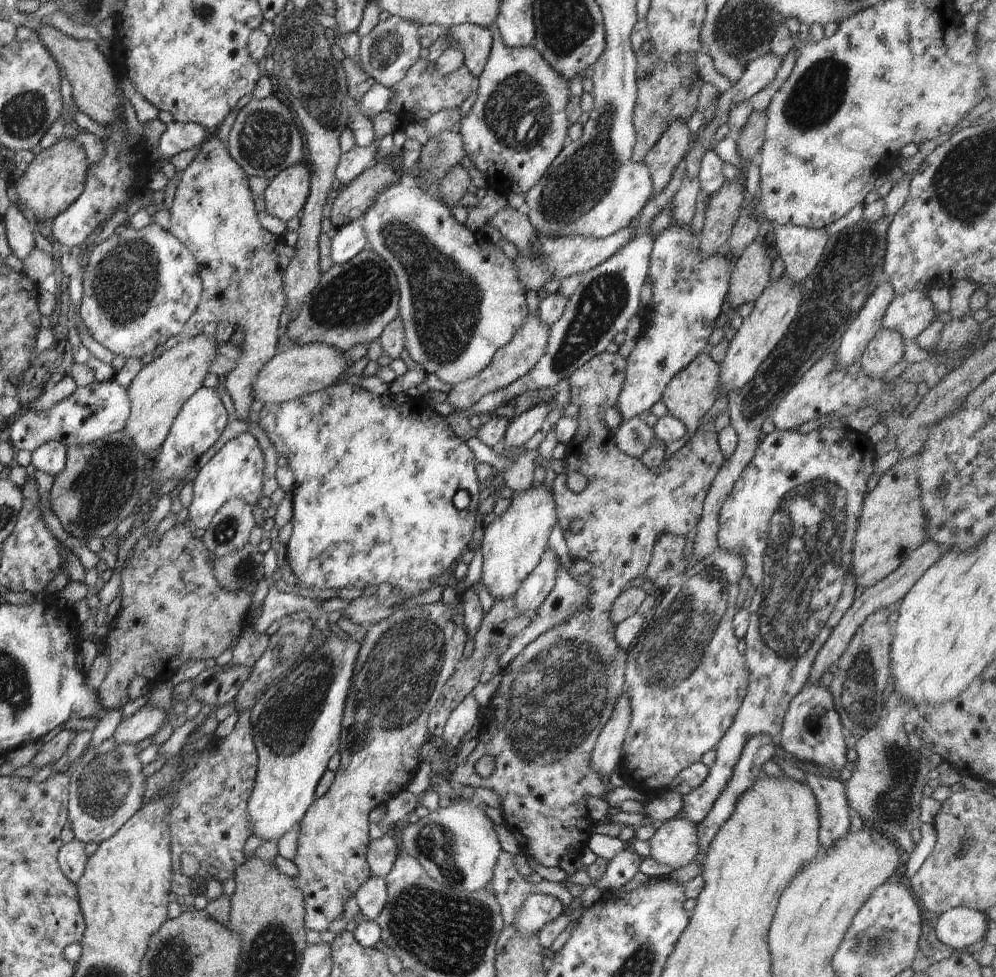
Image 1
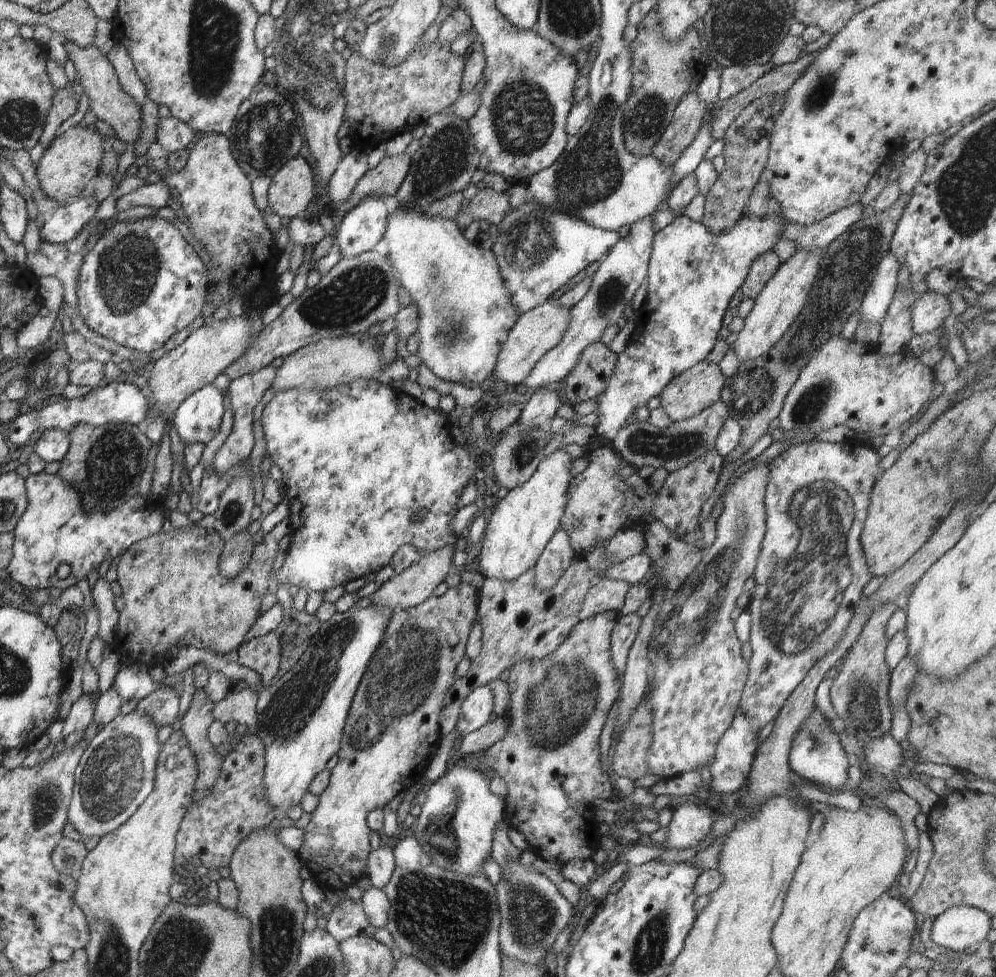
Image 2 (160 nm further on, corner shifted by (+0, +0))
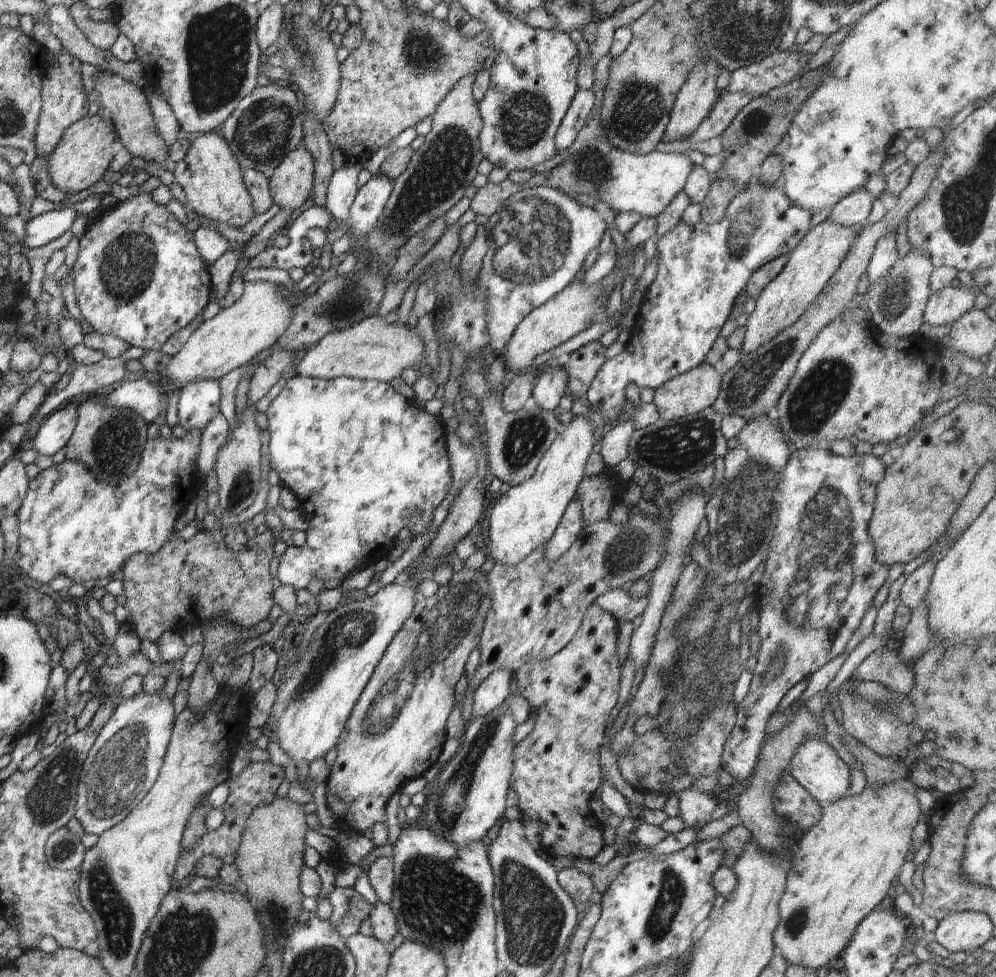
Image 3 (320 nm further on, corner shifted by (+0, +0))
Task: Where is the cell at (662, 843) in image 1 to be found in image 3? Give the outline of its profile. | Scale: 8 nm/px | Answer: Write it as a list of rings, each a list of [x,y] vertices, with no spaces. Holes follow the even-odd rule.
[[[692,787],[676,794],[680,802],[680,814],[686,827],[696,827],[698,830],[710,821],[716,805],[720,804],[716,791],[698,791]]]

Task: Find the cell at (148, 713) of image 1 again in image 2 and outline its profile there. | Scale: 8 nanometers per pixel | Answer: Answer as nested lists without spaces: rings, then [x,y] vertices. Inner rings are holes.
[[[171,687],[163,689],[157,688],[151,692],[146,698],[138,702],[137,708],[139,711],[146,711],[157,724],[158,728],[162,728],[178,716],[179,696],[172,690]]]

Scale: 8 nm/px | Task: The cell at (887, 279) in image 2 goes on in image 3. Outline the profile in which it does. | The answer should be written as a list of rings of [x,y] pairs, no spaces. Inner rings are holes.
[[[890,231],[882,238],[879,238],[875,244],[869,265],[867,266],[870,285],[880,277],[885,277],[892,265],[898,260],[899,256],[895,241],[898,236],[896,234],[896,231]]]

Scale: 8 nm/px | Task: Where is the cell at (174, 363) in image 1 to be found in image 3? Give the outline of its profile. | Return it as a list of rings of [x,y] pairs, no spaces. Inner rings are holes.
[[[244,281],[242,296],[232,306],[213,318],[204,320],[191,334],[183,348],[168,363],[161,378],[166,386],[182,388],[192,381],[219,380],[250,362],[262,350],[273,349],[290,326],[293,308],[276,283]]]

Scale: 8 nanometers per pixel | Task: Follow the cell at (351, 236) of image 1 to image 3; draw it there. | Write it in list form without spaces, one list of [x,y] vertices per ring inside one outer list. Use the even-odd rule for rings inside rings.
[[[380,173],[372,175],[370,180],[358,189],[349,210],[350,218],[348,220],[351,225],[350,230],[354,232],[353,242],[368,235],[370,230],[377,225],[392,189],[393,182],[386,175]]]

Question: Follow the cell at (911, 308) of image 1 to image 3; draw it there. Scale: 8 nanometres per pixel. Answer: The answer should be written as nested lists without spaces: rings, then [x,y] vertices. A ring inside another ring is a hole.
[[[966,286],[946,287],[934,291],[924,309],[923,322],[929,326],[946,326],[975,306],[977,290]]]

